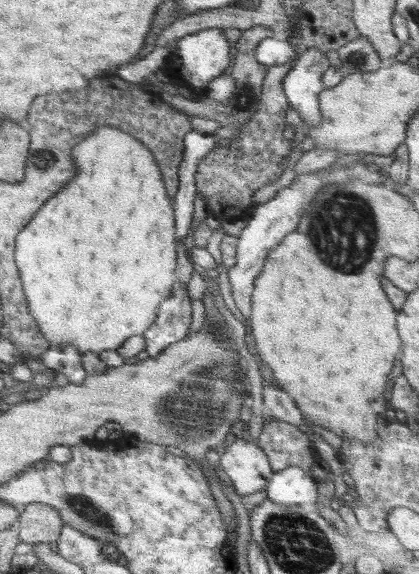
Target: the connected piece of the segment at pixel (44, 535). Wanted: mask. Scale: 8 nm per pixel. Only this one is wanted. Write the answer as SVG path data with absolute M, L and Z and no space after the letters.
M44 503L26 505L16 522L16 532L21 542L54 543L58 540L64 524L60 513Z

